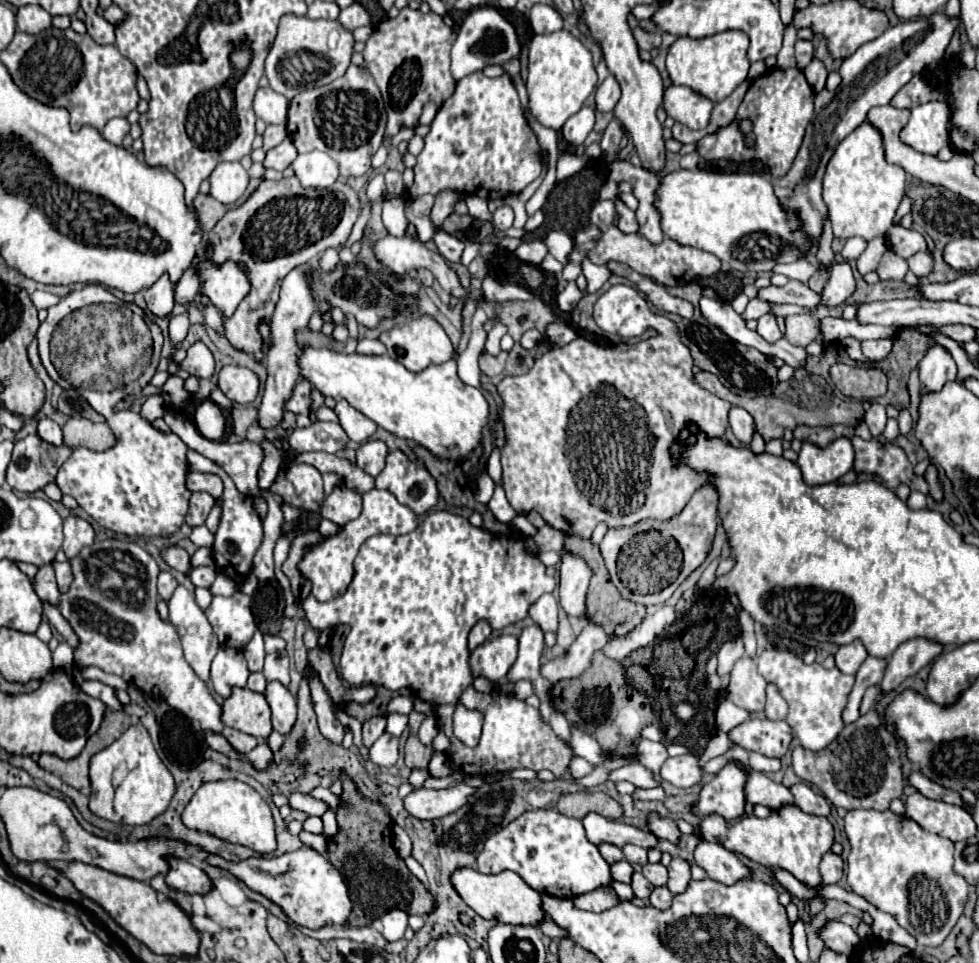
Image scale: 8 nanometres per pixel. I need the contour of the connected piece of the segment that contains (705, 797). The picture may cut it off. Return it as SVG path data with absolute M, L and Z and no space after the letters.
M734 763L726 765L718 775L706 783L700 791L700 799L694 805L694 813L710 815L720 813L726 821L744 815L744 783L746 771Z

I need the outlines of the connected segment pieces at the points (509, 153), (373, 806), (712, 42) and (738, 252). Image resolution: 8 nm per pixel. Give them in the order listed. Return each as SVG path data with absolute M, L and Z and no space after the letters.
M476 71L476 73L464 77L462 81L456 83L456 91L442 103L440 111L436 113L436 119L432 121L432 129L430 129L430 133L428 133L426 139L424 139L424 151L418 155L418 165L414 167L414 173L416 173L414 185L410 187L412 197L420 197L420 195L426 195L426 193L436 195L440 189L450 187L450 189L456 189L456 191L460 191L460 193L464 193L464 195L478 195L478 197L482 197L482 199L502 199L502 197L506 197L506 195L510 195L510 193L520 193L526 185L530 185L536 177L540 177L540 173L542 173L540 145L538 145L538 139L536 139L534 131L532 131L532 129L528 127L528 123L526 123L524 111L522 111L522 107L520 107L518 91L516 91L512 79L508 77L508 73L504 73L504 75L500 75L500 77L486 77L482 71Z
M342 775L342 787L348 789L348 805L340 805L336 811L340 831L328 839L328 857L332 865L342 873L352 899L352 913L348 917L350 927L366 927L374 919L392 909L402 909L410 915L428 915L436 907L434 895L408 871L404 861L392 843L392 819L388 809L372 799L360 795L350 777Z
M724 31L704 39L678 37L674 45L668 49L666 69L674 85L686 85L696 93L718 103L718 91L720 99L726 99L746 79L750 69L746 51L748 51L748 35L744 31Z
M712 170L676 171L662 177L656 191L656 207L662 213L664 235L680 241L682 245L692 245L702 251L716 255L724 267L750 273L770 273L776 263L792 263L806 259L806 251L812 241L802 229L802 221L796 211L786 211L776 199L772 181L760 173L724 173Z

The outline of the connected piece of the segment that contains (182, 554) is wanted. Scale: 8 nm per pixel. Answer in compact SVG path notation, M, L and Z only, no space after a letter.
M168 547L162 551L162 557L172 569L180 573L190 573L190 555L182 547Z

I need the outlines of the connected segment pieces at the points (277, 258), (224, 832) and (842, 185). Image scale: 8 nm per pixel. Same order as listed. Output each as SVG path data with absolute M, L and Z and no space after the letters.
M296 175L288 177L288 179L280 179L280 181L262 181L258 185L258 189L250 195L250 199L246 203L242 203L236 209L230 209L218 223L216 227L206 235L206 249L210 249L210 261L220 267L226 261L234 261L244 265L246 277L250 281L250 293L244 297L244 301L240 301L240 305L236 307L234 315L224 319L224 333L228 337L228 341L250 353L256 361L260 361L260 335L256 333L256 325L260 321L270 321L274 307L278 303L278 291L282 285L282 279L300 263L306 263L310 259L320 257L326 249L330 247L338 247L342 245L350 231L352 225L356 223L360 215L360 201L358 195L352 187L348 187L342 181L336 181L334 185L326 187L326 189L304 189L298 181Z
M238 779L204 783L194 793L190 803L186 805L186 809L182 813L182 821L190 829L204 831L218 839L250 847L260 855L268 855L276 849L274 819L272 819L268 803L262 799L262 795L258 791L254 791L250 785L246 785Z
M864 121L840 141L824 173L824 203L830 213L834 237L862 237L866 241L884 237L892 227L892 219L904 197L904 191L906 171L900 165L886 163L880 131Z

